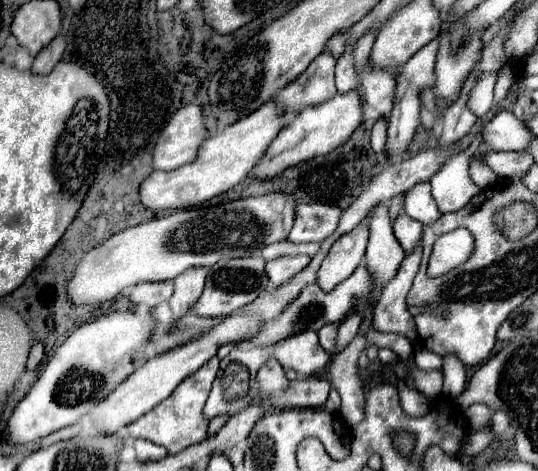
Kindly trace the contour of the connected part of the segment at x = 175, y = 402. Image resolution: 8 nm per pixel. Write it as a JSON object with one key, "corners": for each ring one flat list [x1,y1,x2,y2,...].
{"corners":[[212,358,208,364,204,364,204,368,200,368,200,372,196,372,196,376,190,376,188,380,184,380,172,392,172,396,168,396,164,402,160,402,156,408,146,412,138,420,130,422,126,426,126,434,130,438,146,438,154,444,160,444,168,450,168,454,178,454,178,452,186,450,188,446,202,442,208,436,208,422,210,422,204,418,204,404,208,400,208,392,216,378,218,364,220,364,218,358]]}

